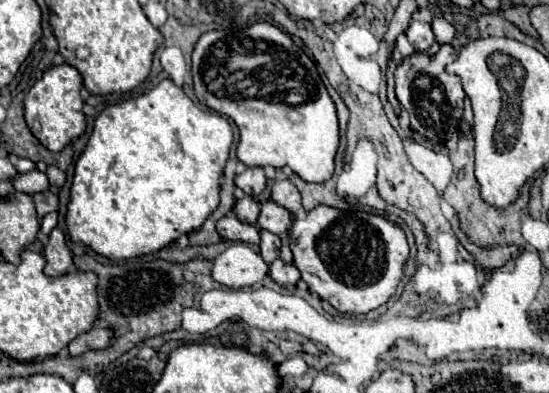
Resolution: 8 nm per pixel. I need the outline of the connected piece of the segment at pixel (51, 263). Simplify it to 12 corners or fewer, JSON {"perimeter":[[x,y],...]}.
{"perimeter":[[56,227],[44,245],[44,275],[72,267],[66,235]]}

